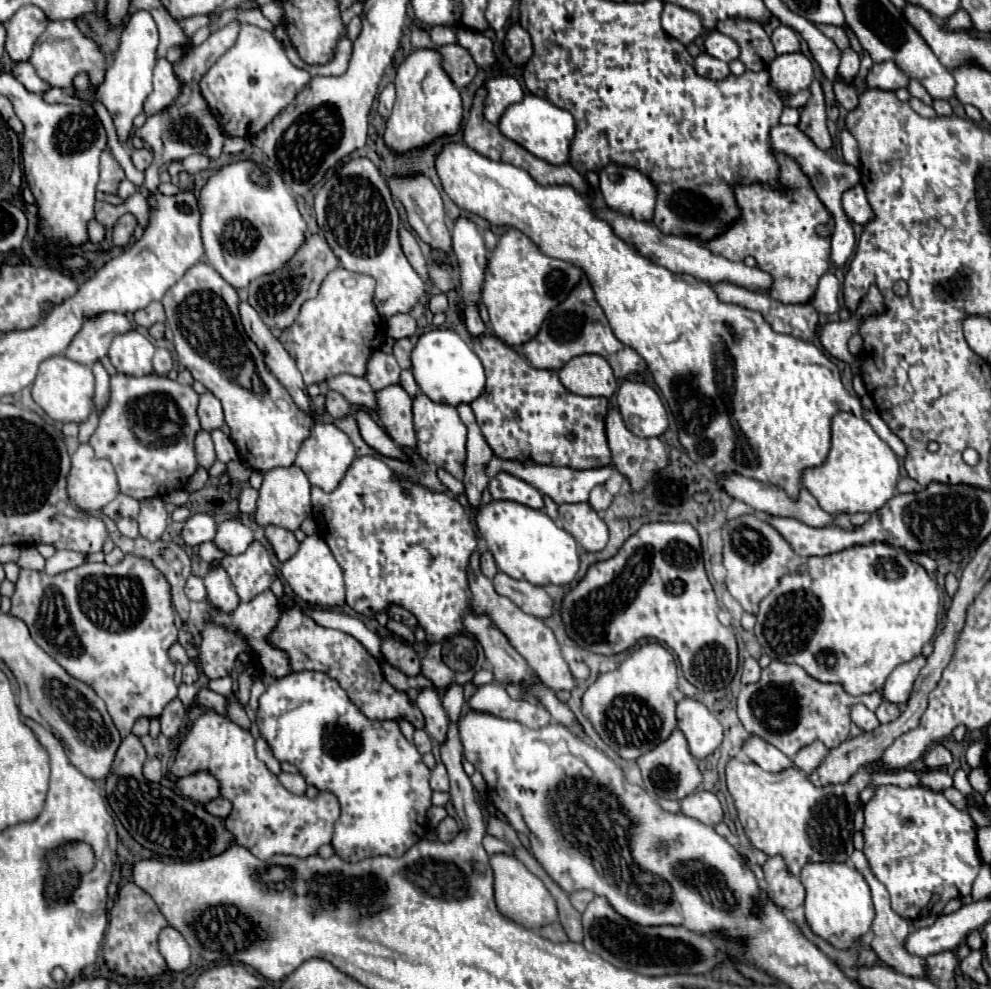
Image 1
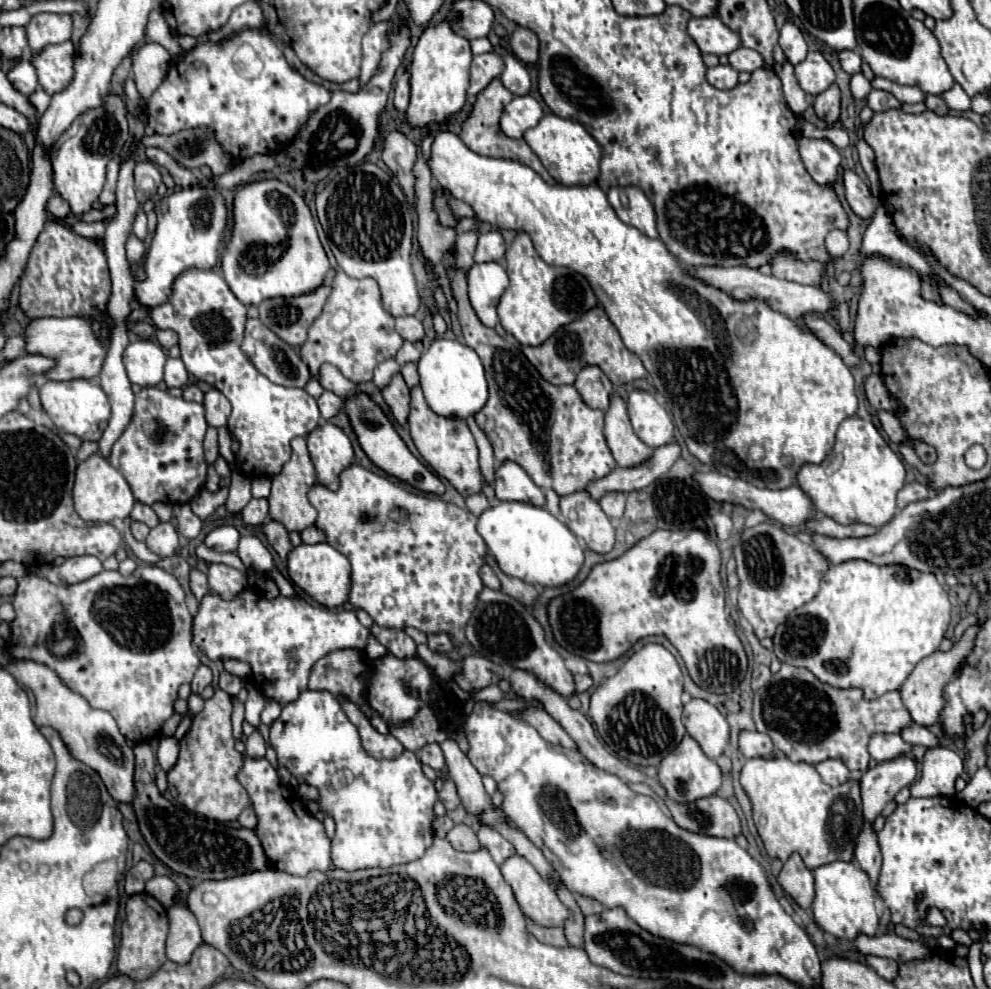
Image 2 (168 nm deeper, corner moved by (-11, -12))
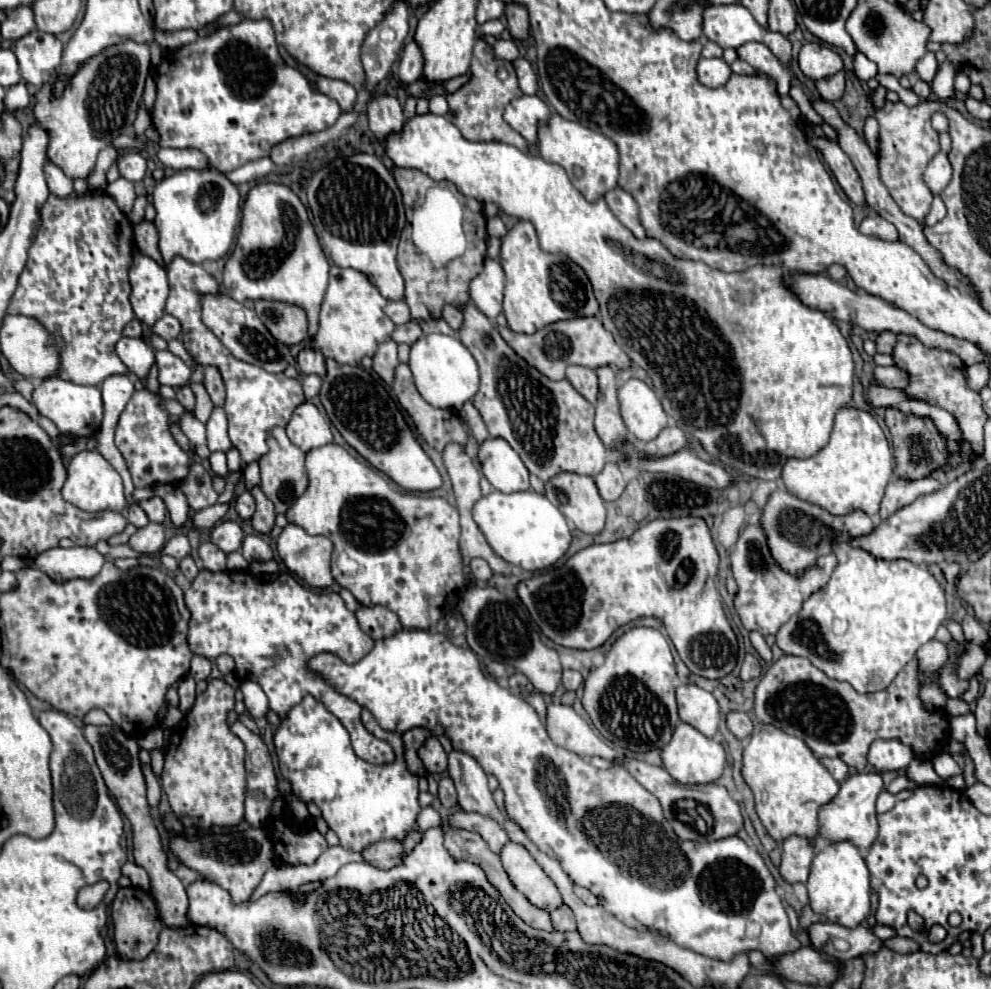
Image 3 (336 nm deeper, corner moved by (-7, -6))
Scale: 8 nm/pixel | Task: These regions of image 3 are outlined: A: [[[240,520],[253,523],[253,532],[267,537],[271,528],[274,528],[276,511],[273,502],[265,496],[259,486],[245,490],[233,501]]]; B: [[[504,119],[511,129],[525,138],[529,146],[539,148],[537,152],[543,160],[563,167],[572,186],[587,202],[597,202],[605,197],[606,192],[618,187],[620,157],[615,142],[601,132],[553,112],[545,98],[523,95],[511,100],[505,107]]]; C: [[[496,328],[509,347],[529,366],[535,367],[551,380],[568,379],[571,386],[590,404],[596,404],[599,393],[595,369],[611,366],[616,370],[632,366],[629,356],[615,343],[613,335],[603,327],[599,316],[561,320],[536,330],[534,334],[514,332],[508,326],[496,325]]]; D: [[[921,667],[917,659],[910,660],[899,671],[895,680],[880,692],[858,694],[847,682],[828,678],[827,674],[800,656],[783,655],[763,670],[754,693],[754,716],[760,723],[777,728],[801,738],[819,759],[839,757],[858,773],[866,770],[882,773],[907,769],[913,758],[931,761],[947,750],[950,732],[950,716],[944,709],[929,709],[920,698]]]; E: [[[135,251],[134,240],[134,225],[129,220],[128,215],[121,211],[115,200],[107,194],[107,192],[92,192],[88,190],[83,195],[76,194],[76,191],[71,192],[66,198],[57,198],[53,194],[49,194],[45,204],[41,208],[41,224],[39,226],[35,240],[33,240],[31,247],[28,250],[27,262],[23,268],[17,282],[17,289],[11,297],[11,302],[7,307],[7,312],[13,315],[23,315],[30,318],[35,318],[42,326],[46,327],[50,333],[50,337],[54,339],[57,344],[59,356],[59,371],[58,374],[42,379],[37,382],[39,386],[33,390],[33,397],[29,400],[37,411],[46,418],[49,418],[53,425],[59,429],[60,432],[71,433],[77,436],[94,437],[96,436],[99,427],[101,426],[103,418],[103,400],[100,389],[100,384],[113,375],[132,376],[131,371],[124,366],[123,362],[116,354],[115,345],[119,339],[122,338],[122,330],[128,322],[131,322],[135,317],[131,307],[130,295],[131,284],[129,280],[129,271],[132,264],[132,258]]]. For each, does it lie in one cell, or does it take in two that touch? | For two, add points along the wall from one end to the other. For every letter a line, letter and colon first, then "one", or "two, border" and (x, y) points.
A: two, border (250, 491), (254, 499), (255, 509), (249, 521)
B: two, border (553, 112), (537, 129), (536, 146)
C: two, border (594, 369), (584, 365), (572, 364), (565, 369), (565, 378)
D: two, border (915, 756), (898, 739), (877, 739), (867, 752), (867, 764), (869, 767)
E: two, border (55, 375), (75, 383), (99, 387)

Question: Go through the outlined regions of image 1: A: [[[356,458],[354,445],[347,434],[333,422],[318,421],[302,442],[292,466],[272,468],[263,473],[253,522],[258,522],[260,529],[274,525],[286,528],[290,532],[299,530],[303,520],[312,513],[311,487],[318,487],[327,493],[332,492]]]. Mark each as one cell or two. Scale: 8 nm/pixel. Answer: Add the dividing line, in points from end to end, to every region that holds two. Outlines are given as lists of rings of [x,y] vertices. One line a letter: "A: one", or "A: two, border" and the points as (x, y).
A: two, border (294, 464), (306, 476), (311, 486)

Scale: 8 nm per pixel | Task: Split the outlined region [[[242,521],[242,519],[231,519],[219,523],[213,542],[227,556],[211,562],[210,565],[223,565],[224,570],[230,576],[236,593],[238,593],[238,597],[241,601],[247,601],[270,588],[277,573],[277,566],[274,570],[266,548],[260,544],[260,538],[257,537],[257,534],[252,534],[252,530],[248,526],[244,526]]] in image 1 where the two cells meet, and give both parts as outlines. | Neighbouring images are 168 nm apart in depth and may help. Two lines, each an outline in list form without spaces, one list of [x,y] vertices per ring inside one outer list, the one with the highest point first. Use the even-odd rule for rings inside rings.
[[[231,519],[218,525],[213,542],[227,555],[244,553],[257,538],[257,534],[252,534],[252,530],[244,526],[242,521],[242,519]]]
[[[258,537],[244,553],[224,556],[210,565],[223,565],[241,601],[250,600],[268,590],[277,573],[277,566],[274,570],[270,556]]]

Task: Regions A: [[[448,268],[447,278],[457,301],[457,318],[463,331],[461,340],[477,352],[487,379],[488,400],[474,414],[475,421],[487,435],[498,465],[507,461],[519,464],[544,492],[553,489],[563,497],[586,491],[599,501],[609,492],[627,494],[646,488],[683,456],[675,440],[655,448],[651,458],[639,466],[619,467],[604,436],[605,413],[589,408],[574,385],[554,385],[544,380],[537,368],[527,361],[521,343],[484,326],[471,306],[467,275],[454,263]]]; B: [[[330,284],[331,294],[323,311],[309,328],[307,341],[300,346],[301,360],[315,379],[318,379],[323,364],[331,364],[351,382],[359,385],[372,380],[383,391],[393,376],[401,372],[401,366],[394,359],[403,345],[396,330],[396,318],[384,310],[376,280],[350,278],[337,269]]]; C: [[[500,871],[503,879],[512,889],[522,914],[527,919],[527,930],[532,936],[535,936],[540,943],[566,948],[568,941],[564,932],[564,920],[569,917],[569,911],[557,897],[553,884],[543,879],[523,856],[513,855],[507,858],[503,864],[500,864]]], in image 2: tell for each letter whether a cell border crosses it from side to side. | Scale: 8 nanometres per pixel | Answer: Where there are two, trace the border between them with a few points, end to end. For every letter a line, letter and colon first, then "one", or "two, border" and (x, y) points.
A: two, border (617, 466), (602, 477), (593, 479), (583, 488), (584, 490)
B: two, border (393, 358), (386, 358), (380, 362), (373, 369), (372, 379)
C: two, border (527, 920), (532, 920), (538, 925), (543, 926), (563, 927)

